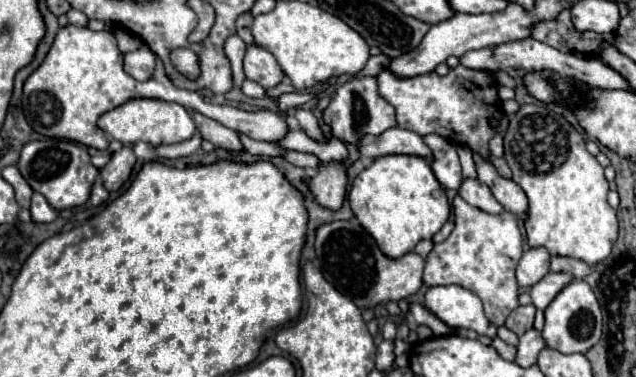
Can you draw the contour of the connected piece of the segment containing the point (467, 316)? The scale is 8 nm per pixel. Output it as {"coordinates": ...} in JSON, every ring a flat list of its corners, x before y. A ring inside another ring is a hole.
{"coordinates":[[459,285,429,287,425,293,425,307,451,329,473,329,479,335,497,335,497,327,485,317,479,297]]}

